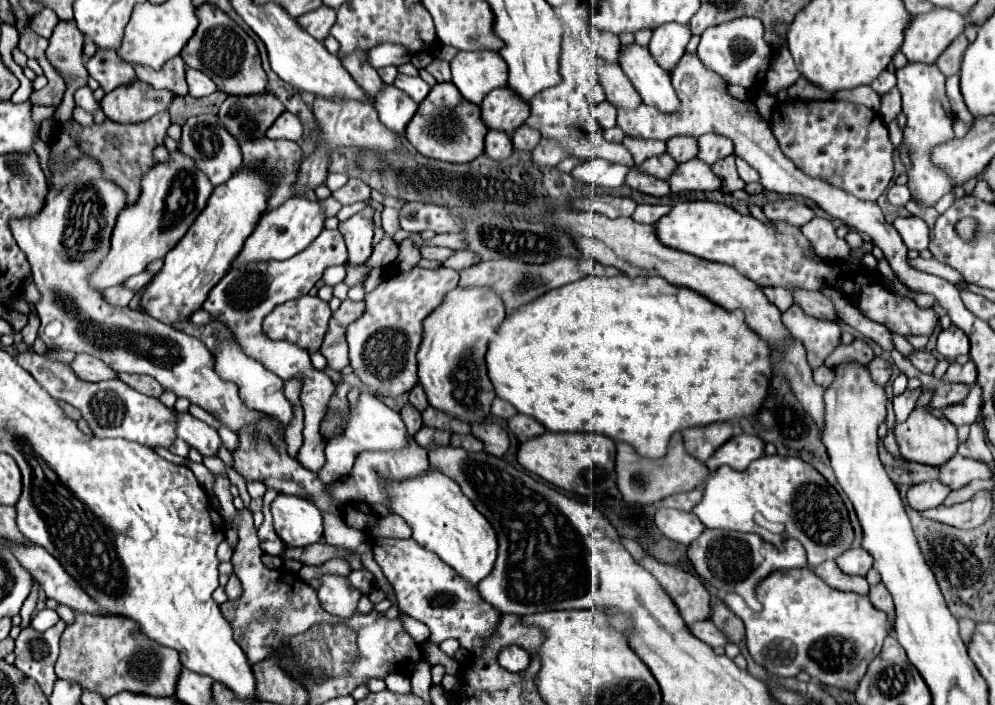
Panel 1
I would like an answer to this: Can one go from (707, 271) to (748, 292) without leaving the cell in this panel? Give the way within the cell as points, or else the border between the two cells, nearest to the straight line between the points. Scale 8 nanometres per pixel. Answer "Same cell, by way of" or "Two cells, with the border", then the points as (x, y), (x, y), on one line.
Same cell, by way of (724, 279)

